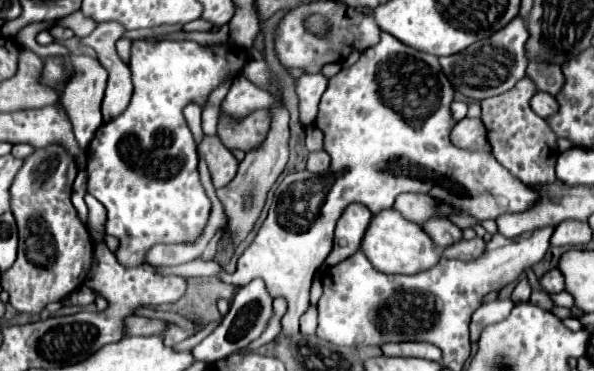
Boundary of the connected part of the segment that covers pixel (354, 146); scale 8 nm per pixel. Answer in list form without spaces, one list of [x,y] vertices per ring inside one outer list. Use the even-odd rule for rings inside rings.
[[[381,33],[381,41],[371,49],[365,49],[359,61],[347,69],[341,69],[321,97],[319,113],[315,119],[315,127],[323,131],[325,151],[331,157],[331,165],[325,173],[297,171],[289,173],[275,191],[271,209],[267,219],[257,231],[253,243],[245,249],[245,253],[237,261],[237,271],[231,275],[231,283],[237,287],[247,285],[253,279],[263,279],[271,297],[283,297],[289,305],[289,311],[283,317],[283,331],[297,333],[299,317],[305,313],[309,305],[309,289],[315,271],[327,259],[333,247],[333,229],[343,209],[349,203],[361,203],[371,213],[381,209],[389,209],[395,203],[395,197],[405,191],[427,193],[445,205],[461,209],[461,213],[483,219],[497,219],[503,213],[519,213],[531,207],[539,197],[535,191],[527,189],[515,175],[511,175],[489,151],[471,151],[455,147],[449,139],[451,129],[455,127],[455,119],[451,115],[451,101],[455,89],[449,79],[443,75],[439,59],[431,53],[421,53],[409,45],[399,43],[389,33]],[[399,159],[405,163],[405,171],[399,165],[391,165],[389,161]]]

